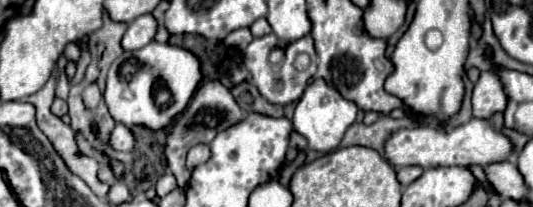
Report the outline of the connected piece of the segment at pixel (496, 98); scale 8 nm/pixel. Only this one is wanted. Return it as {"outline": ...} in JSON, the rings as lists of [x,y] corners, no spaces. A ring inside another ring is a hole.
{"outline":[[[483,71],[473,87],[471,105],[475,117],[493,117],[497,111],[505,111],[505,93],[501,93],[501,81],[493,77],[493,71]]]}

